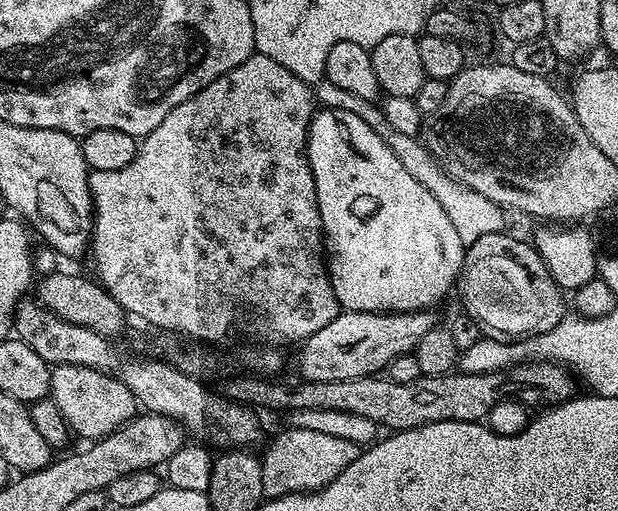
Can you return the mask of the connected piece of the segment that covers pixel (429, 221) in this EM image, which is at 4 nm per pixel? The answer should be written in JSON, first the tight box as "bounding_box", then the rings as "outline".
{"bounding_box":[309,108,466,313],"outline":[[[318,108],[313,115],[313,122],[309,124],[309,166],[315,179],[317,192],[317,206],[321,216],[321,232],[325,243],[325,256],[327,258],[327,272],[329,282],[335,291],[335,299],[342,310],[350,313],[420,313],[432,310],[449,293],[449,288],[458,284],[461,276],[461,264],[465,258],[466,246],[460,241],[454,224],[447,219],[447,214],[440,207],[435,195],[431,195],[422,183],[414,178],[403,167],[394,151],[376,134],[375,131],[363,123],[358,116],[348,111]]]}

